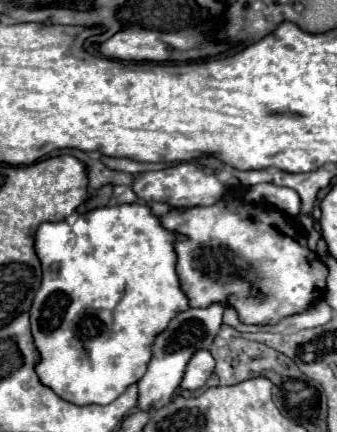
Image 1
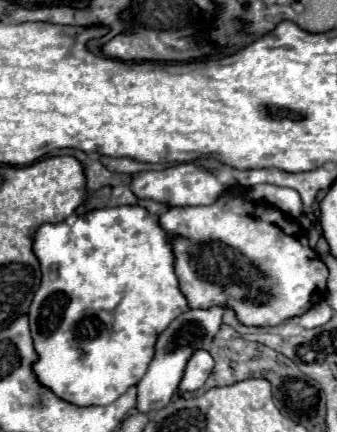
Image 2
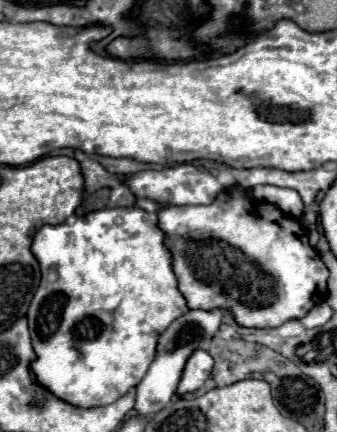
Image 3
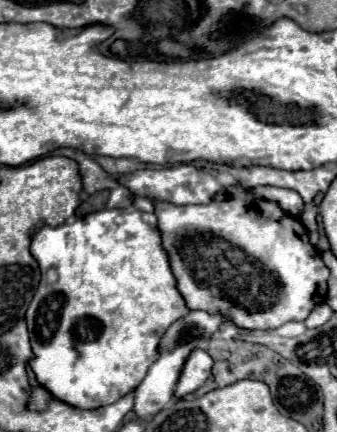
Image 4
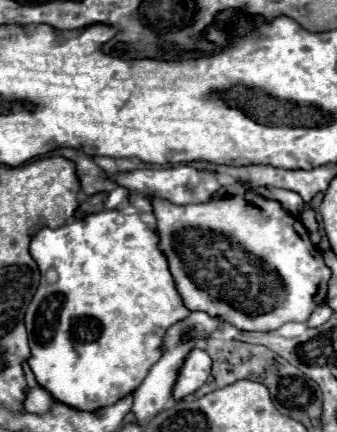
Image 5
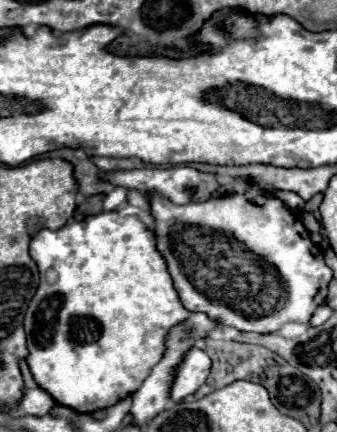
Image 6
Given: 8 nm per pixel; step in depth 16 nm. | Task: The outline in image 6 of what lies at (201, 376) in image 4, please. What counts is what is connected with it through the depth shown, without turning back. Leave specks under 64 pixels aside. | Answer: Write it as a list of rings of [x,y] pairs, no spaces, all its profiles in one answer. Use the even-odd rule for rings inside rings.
[[[192,348],[184,356],[182,364],[176,370],[176,380],[172,384],[170,398],[174,402],[180,402],[188,394],[194,394],[206,382],[208,374],[210,374],[210,364],[212,364],[212,360],[210,360],[210,356],[204,350]]]

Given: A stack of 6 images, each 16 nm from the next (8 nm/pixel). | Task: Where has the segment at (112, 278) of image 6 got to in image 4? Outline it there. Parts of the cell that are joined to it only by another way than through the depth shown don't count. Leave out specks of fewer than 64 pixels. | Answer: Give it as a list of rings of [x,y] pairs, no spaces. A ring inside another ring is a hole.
[[[106,208],[72,224],[42,226],[32,238],[32,256],[40,264],[42,280],[28,306],[26,320],[32,336],[34,358],[30,368],[40,386],[58,400],[76,408],[100,408],[116,402],[136,388],[158,358],[160,336],[166,328],[188,314],[186,302],[176,288],[168,252],[162,248],[162,234],[142,220],[142,212]]]

